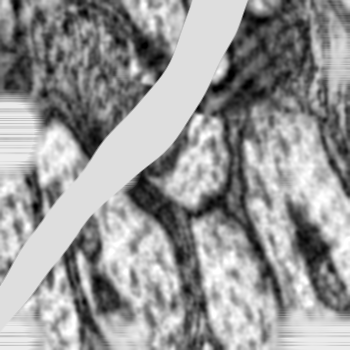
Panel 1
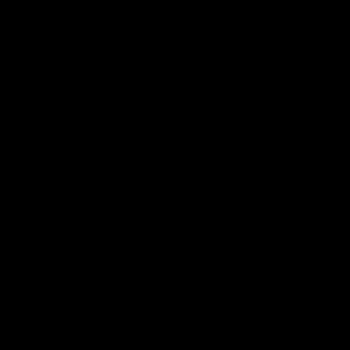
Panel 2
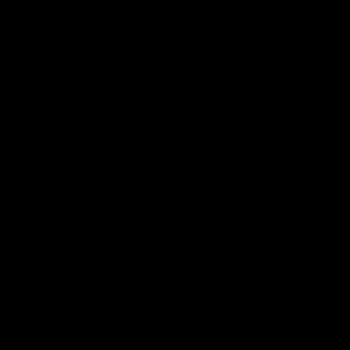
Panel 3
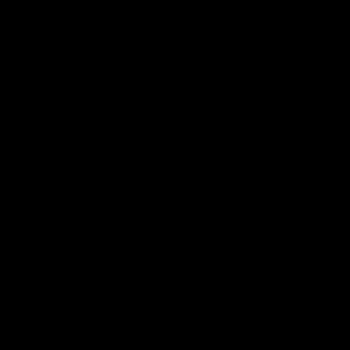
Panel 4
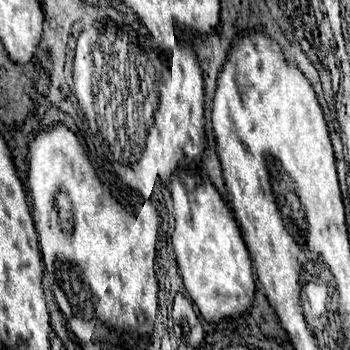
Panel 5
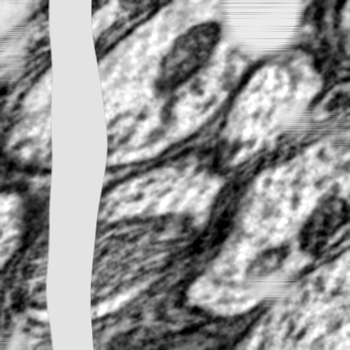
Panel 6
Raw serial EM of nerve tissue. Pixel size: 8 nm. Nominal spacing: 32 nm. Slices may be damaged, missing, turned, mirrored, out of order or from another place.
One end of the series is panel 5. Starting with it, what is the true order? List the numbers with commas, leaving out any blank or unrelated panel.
5, 6, 1

